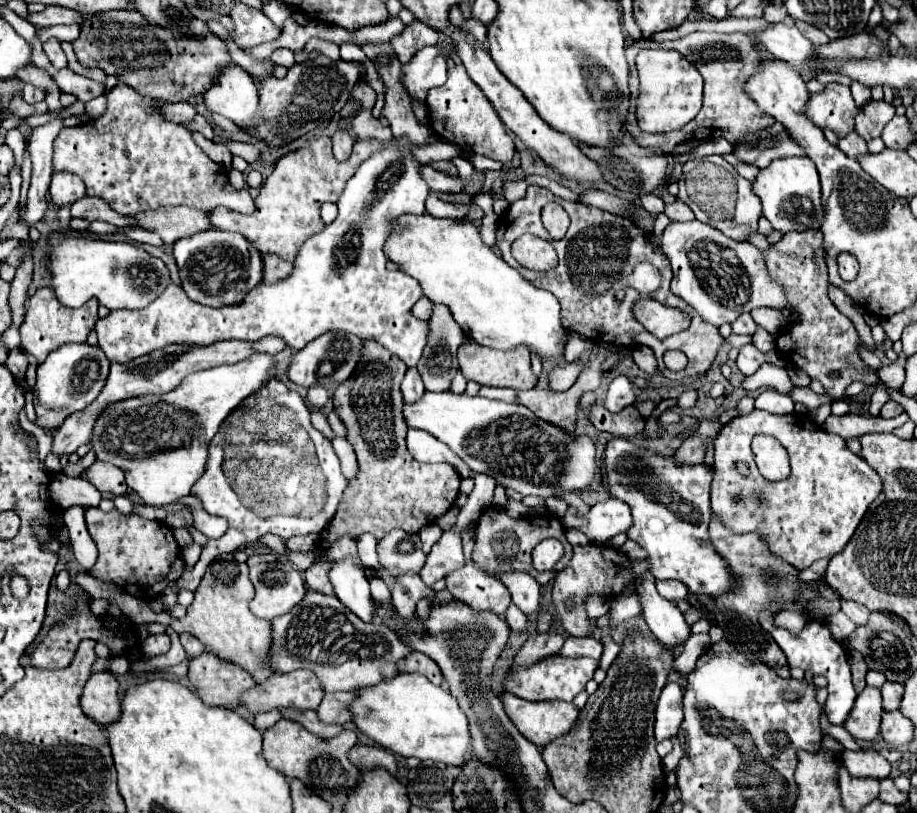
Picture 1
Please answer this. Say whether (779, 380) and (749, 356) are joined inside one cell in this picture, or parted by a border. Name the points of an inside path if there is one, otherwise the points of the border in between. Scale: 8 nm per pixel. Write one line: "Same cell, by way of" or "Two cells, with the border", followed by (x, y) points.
Two cells, with the border (746, 377), (757, 373), (764, 362), (778, 365), (780, 368), (786, 367)

